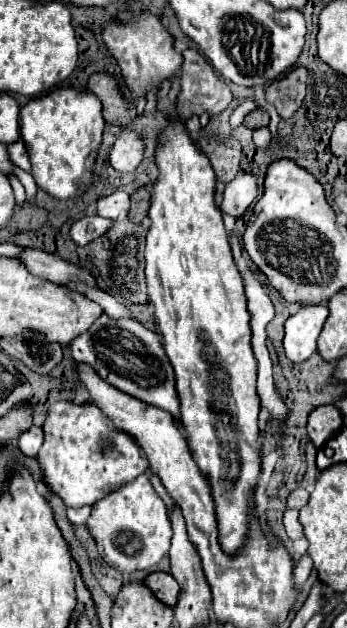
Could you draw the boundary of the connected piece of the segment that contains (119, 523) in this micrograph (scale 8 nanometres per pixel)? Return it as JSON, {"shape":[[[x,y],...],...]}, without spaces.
{"shape":[[[147,474],[139,476],[135,482],[129,482],[123,490],[115,490],[115,494],[107,494],[107,498],[95,502],[87,528],[97,540],[97,548],[105,562],[123,574],[155,566],[169,552],[173,536],[167,508],[151,486]]]}

